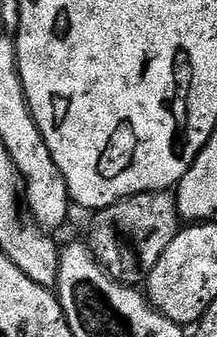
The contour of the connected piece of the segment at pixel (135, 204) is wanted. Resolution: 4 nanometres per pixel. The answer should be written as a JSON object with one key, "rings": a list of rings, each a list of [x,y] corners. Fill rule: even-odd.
{"rings":[[[169,191],[126,197],[111,207],[96,210],[92,217],[87,244],[93,260],[114,282],[130,287],[140,286],[148,278],[155,263],[159,263],[159,255],[179,232],[177,198]]]}

